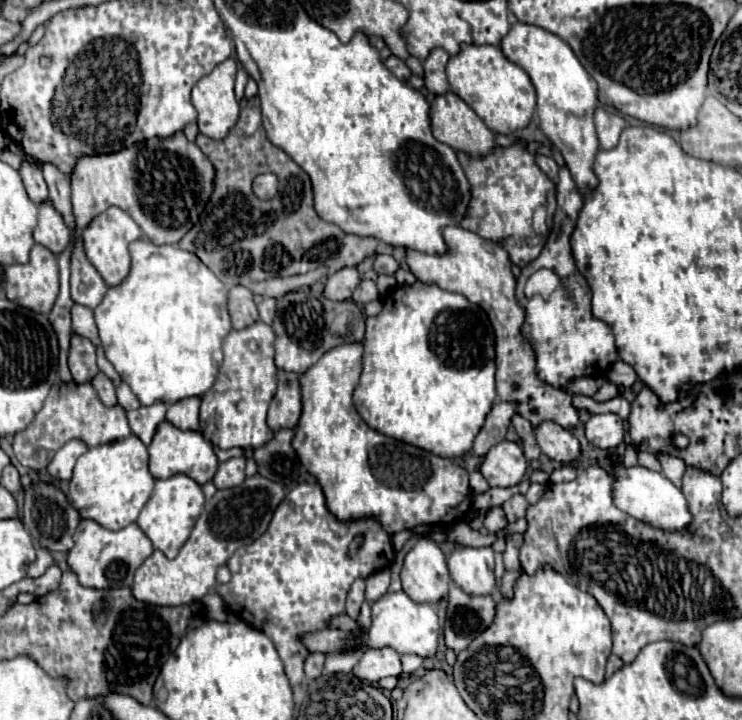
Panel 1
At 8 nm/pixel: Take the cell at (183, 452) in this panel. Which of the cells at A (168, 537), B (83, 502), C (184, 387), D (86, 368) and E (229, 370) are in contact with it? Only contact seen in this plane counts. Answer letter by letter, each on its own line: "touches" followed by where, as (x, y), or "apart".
A: touches (181, 473)
B: touches (148, 463)
C: apart
D: apart
E: touches (207, 438)

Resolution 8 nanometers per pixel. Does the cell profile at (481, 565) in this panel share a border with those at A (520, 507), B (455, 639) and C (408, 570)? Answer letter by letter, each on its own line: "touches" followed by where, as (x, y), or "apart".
A: apart
B: touches (469, 592)
C: touches (448, 571)

